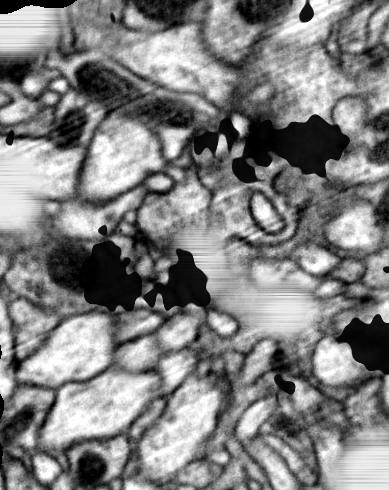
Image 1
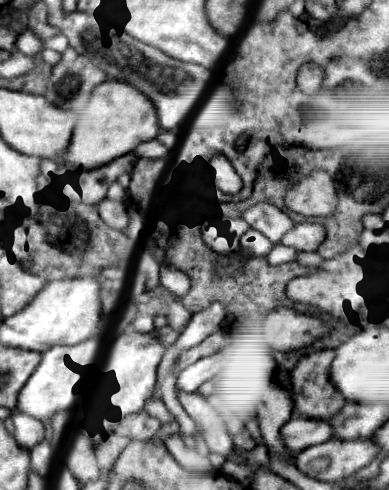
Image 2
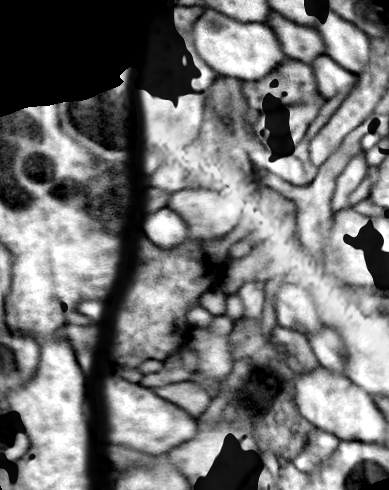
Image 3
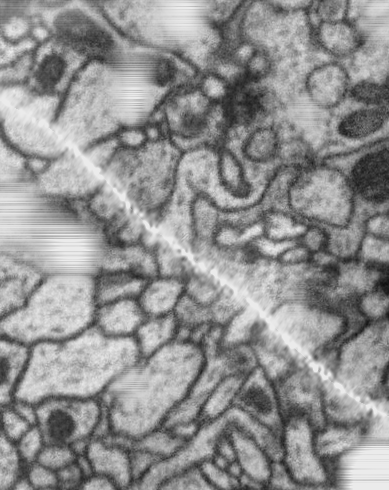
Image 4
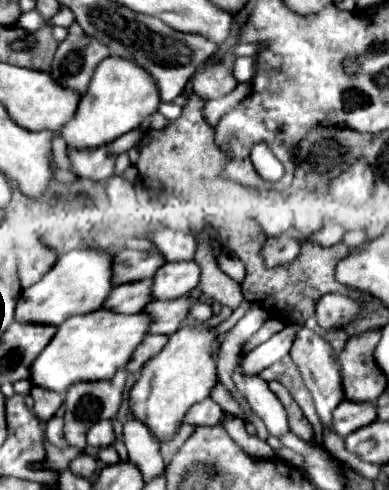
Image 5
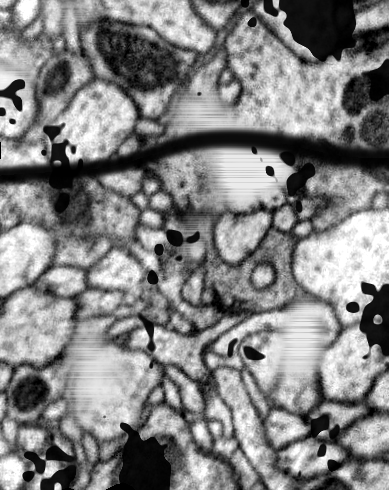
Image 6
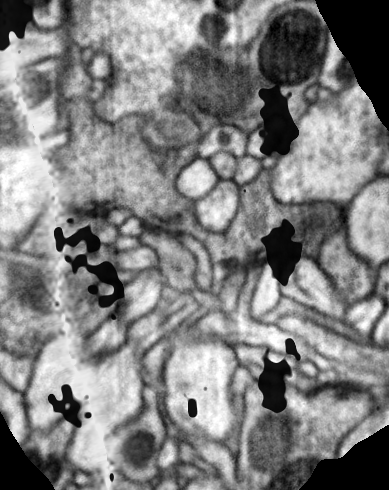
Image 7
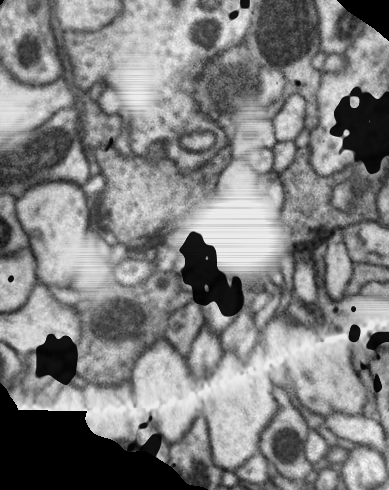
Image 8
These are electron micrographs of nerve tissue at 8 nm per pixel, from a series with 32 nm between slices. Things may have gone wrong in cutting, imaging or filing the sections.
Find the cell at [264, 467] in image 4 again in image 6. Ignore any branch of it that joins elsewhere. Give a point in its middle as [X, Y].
[170, 348]

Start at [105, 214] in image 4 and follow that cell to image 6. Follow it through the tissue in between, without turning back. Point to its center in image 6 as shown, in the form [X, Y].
[129, 177]

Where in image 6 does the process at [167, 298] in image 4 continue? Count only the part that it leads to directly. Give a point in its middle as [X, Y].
[120, 272]

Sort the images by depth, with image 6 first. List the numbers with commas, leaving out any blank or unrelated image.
6, 3, 7, 8, 5, 2, 1, 4

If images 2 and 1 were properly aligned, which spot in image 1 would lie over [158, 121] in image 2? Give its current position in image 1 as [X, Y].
[160, 153]

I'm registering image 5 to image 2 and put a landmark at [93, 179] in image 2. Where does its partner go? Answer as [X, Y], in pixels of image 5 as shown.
[100, 154]

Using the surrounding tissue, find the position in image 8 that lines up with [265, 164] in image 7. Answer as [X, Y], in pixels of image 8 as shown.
[296, 145]

